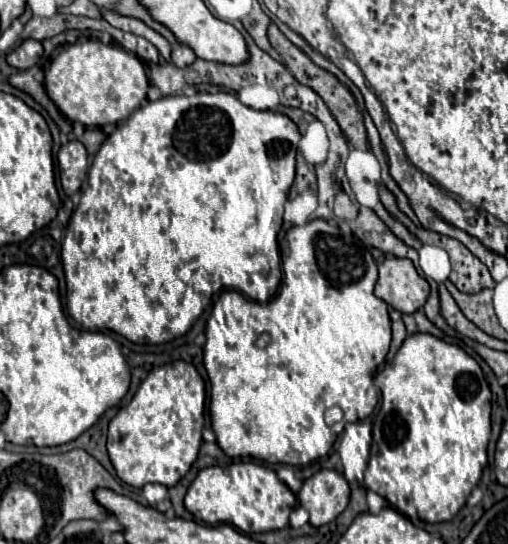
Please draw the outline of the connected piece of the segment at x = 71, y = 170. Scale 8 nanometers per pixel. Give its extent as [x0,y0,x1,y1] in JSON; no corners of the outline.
[57,140,87,196]

